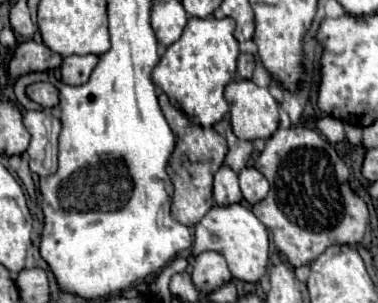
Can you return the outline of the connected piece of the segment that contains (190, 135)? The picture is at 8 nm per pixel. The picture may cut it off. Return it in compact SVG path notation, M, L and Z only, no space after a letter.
M165 93L159 95L159 105L161 105L163 115L165 115L169 127L173 129L175 141L177 141L177 147L175 147L171 161L169 161L169 167L167 167L171 183L175 187L175 193L173 193L173 199L171 199L171 215L179 223L193 227L215 205L213 175L223 165L223 159L227 155L227 141L215 129L191 123L179 109L175 109L169 103L169 97Z

